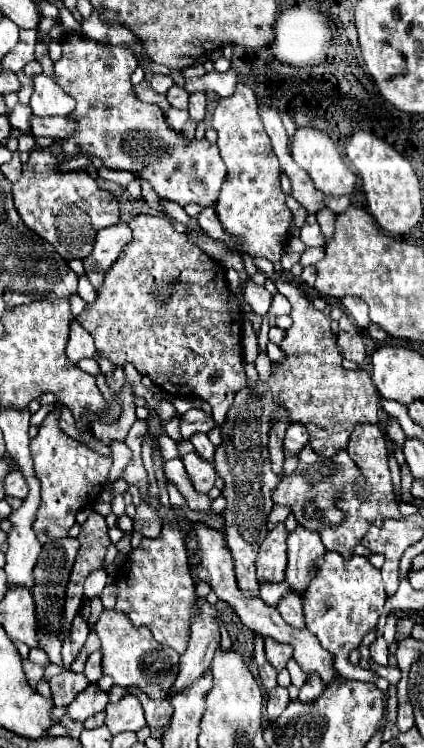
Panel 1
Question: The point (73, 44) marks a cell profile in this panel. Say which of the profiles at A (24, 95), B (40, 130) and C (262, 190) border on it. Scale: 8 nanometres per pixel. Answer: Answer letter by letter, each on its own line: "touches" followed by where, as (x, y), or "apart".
A: apart
B: touches (74, 129)
C: touches (226, 171)

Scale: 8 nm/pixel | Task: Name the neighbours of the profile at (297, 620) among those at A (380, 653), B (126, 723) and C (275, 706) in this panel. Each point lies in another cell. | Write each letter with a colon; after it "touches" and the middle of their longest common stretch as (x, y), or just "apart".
A: apart
B: apart
C: apart

